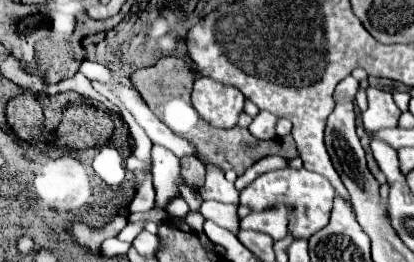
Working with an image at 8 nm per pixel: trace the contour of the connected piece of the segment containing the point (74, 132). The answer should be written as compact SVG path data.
M69 103L63 111L63 121L59 125L59 145L87 149L105 145L115 129L115 119L109 111L95 109L85 103Z

